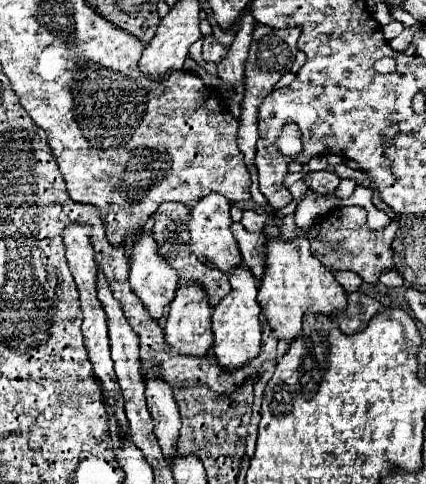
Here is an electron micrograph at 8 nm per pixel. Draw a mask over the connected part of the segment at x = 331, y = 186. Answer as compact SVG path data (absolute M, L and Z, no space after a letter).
M317 171L317 173L305 173L303 175L305 181L311 183L311 191L319 193L319 195L331 195L335 193L337 185L339 185L339 177L333 175L331 171Z

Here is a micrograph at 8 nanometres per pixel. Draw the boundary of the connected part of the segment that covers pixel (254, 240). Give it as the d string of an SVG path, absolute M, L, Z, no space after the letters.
M233 223L231 231L237 239L245 267L253 273L253 277L257 281L261 281L261 277L265 273L265 235L259 231L249 233L243 229L241 223Z

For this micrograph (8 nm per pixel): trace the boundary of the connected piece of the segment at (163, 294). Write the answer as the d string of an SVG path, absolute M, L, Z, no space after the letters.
M143 231L137 239L135 245L131 249L131 275L129 275L129 285L131 291L141 299L141 303L145 305L145 309L149 311L151 319L155 321L165 321L167 313L165 309L171 305L171 301L175 299L175 291L177 291L177 273L169 267L169 263L165 259L159 257L157 253L157 243L151 237L151 231Z

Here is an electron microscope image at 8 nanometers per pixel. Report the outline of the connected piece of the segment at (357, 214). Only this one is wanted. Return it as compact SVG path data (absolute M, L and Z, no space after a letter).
M341 207L317 217L305 233L311 243L311 253L329 271L353 271L367 283L377 283L383 271L395 269L393 263L393 237L399 229L399 221L393 219L385 229L371 231L367 225L367 211L363 207Z

